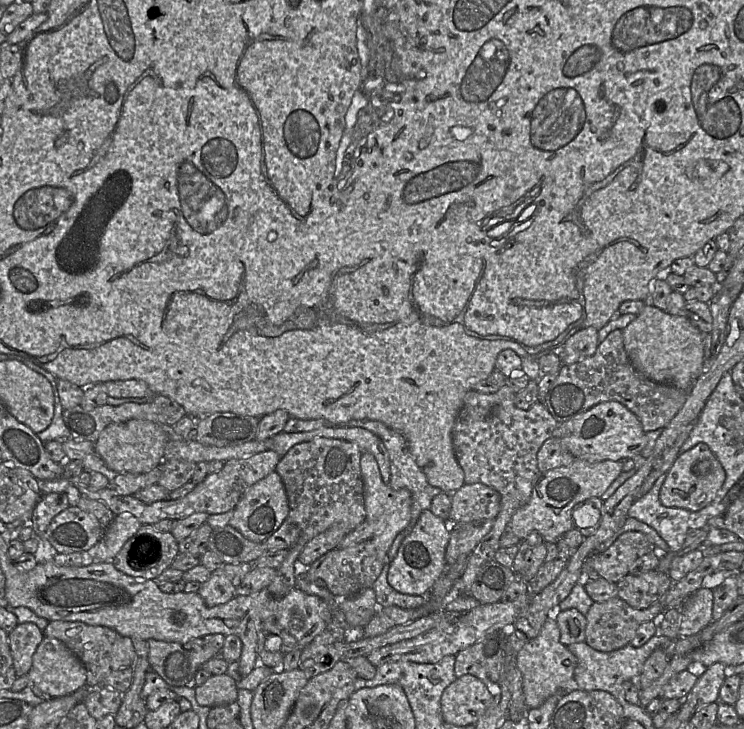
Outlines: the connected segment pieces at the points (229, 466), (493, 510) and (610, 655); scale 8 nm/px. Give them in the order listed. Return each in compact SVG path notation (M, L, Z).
M266 450L246 458L227 460L221 471L210 473L201 483L196 485L194 490L175 500L167 499L146 503L134 495L119 495L110 487L91 490L88 485L79 485L77 488L81 495L103 502L111 510L113 515L129 514L136 517L142 524L153 525L163 519L175 521L186 518L193 513L205 512L213 515L233 511L244 493L256 482L275 471L280 460L281 457L273 450Z
M482 483L464 484L451 494L452 523L495 519L500 511L501 497L493 488Z
M656 634L641 647L633 647L628 644L611 652L597 651L585 641L570 644L567 648L577 659L577 666L574 671L577 690L606 691L616 700L619 699L621 703L626 702L623 683L626 681L637 681L645 661L656 649L663 649L671 659L673 657L672 645L674 642L663 635Z

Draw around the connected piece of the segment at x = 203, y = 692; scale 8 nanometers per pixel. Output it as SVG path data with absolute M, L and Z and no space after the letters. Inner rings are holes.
M227 674L212 675L205 683L195 687L197 702L210 708L231 704L238 699L237 682Z

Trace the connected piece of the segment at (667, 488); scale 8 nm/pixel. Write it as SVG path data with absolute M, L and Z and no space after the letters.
M699 443L676 458L661 486L660 502L666 507L699 511L713 501L725 479L725 470L717 457L707 444Z

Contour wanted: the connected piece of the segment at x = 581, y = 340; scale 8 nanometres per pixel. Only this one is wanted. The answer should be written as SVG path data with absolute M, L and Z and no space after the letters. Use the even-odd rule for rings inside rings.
M587 327L570 336L563 344L563 354L559 356L562 364L574 364L592 356L598 347L598 331Z

